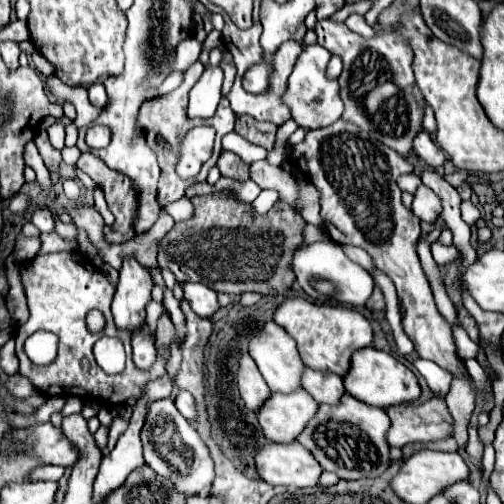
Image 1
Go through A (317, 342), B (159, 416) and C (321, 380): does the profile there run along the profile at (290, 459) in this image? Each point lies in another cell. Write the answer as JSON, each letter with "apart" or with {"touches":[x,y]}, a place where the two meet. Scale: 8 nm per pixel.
{"A":"apart","B":"apart","C":"apart"}

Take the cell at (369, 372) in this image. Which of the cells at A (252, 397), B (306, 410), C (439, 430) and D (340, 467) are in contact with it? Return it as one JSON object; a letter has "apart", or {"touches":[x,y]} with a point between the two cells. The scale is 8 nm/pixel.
{"A":"apart","B":"apart","C":{"touches":[401,403]},"D":{"touches":[365,402]}}

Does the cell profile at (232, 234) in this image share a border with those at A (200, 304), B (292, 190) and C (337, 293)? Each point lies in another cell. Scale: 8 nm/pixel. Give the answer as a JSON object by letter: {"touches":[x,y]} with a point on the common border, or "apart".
{"A":{"touches":[200,283]},"B":{"touches":[289,206]},"C":{"touches":[291,259]}}

